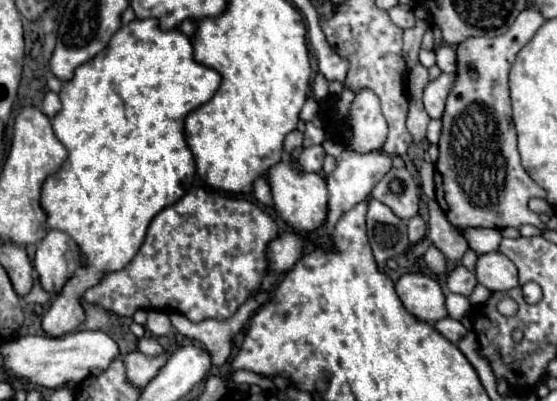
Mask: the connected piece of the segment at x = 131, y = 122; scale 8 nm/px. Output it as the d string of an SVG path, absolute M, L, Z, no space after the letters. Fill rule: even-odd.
M133 20L115 32L99 56L81 64L59 92L63 108L51 120L55 136L67 148L69 158L61 170L43 184L41 206L47 212L47 226L67 232L85 254L85 264L65 284L41 320L41 330L49 338L61 338L77 330L85 314L81 294L95 286L107 272L125 268L145 240L149 222L157 212L175 204L191 188L195 160L185 142L185 118L189 112L209 102L221 84L221 74L193 58L193 44L181 30L163 32L159 20Z

